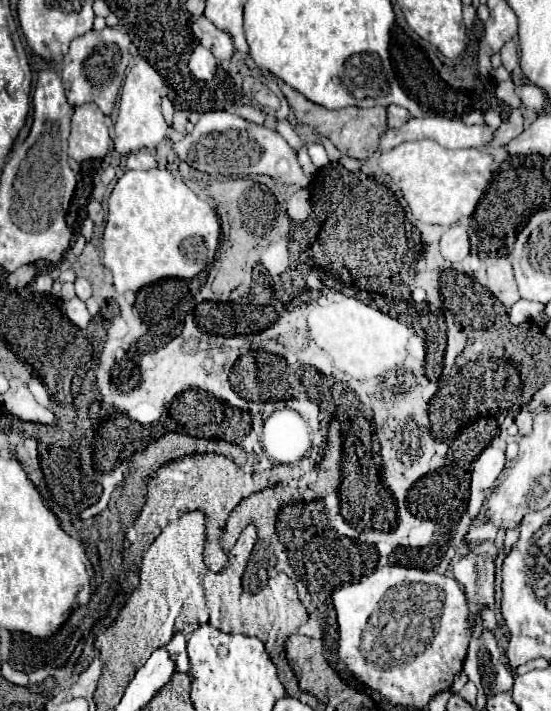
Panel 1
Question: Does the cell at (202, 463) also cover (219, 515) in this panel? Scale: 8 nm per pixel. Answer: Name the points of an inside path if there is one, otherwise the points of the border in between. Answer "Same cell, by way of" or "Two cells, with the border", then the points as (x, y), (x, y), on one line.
Same cell, by way of (211, 489)

